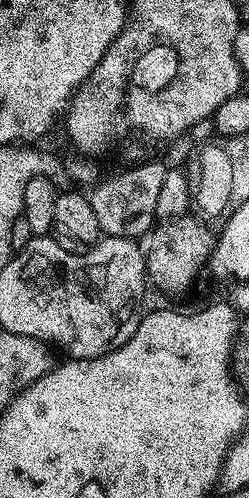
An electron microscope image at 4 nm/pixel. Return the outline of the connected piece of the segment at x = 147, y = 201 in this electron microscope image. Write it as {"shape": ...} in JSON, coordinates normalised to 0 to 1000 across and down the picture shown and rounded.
{"shape":[[[631,321],[602,329],[550,329],[506,345],[438,355],[378,386],[353,388],[365,422],[382,422],[382,438],[398,438],[398,454],[422,474],[562,478],[614,456],[631,442],[622,414],[639,408],[639,380],[655,373],[667,343],[667,331]]]}

